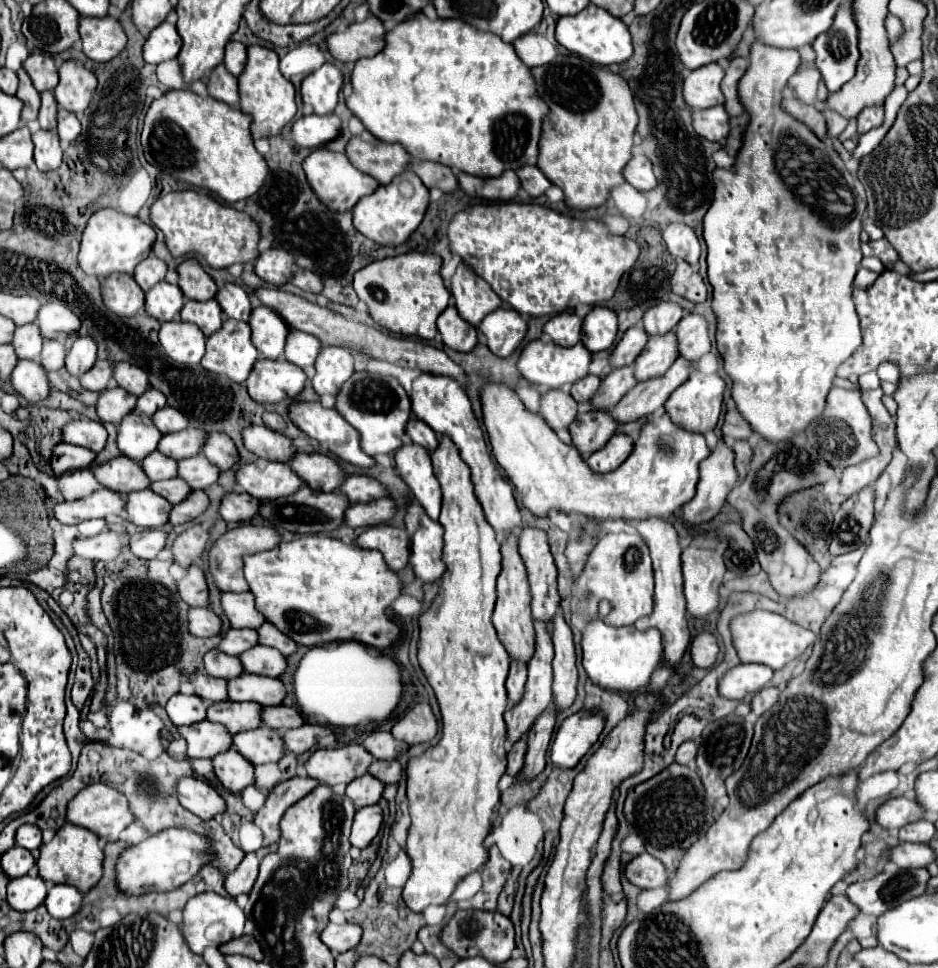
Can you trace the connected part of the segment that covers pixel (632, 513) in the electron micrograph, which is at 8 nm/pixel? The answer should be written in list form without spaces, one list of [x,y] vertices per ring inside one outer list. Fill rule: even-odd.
[[[484,383],[480,387],[480,403],[482,403],[482,423],[486,427],[494,459],[506,471],[510,483],[514,483],[518,495],[526,509],[530,509],[536,517],[548,517],[550,511],[560,511],[566,515],[584,515],[592,519],[650,519],[650,517],[670,517],[676,509],[688,503],[694,497],[698,483],[698,465],[710,453],[704,437],[700,433],[688,433],[672,423],[672,419],[664,415],[650,417],[640,431],[638,441],[634,443],[634,451],[630,457],[612,473],[596,473],[588,467],[586,459],[572,447],[558,439],[558,435],[548,427],[542,415],[532,413],[524,407],[514,389],[502,383]]]

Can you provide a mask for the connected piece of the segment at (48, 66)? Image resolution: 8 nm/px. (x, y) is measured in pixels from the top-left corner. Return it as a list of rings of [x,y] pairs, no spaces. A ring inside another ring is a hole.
[[[32,53],[26,61],[24,61],[24,71],[30,75],[34,87],[42,93],[42,91],[52,91],[58,83],[58,67],[56,61],[52,59],[52,55],[44,55],[44,53]]]

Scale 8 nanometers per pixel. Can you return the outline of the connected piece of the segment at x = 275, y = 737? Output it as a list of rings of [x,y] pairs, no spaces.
[[[258,727],[252,731],[236,733],[234,735],[234,747],[252,763],[252,765],[262,765],[262,763],[272,763],[280,761],[284,755],[284,741],[282,733],[270,727]]]

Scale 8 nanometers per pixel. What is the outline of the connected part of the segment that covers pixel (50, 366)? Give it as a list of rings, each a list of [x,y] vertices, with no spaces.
[[[44,341],[44,351],[40,353],[40,363],[46,371],[58,371],[64,367],[66,359],[66,347],[60,341]]]

